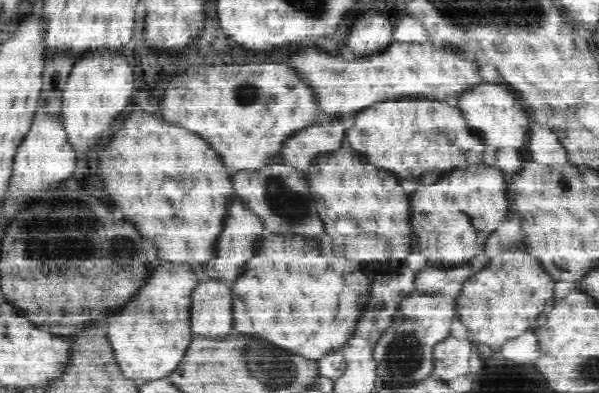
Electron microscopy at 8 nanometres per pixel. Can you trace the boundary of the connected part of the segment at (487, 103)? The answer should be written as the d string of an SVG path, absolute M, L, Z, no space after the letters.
M485 83L479 89L475 89L475 93L467 93L467 97L461 97L459 99L459 109L463 111L463 115L467 117L467 123L473 129L483 131L483 133L478 133L478 136L483 141L487 141L487 145L517 147L517 149L523 149L525 145L529 147L531 121L529 121L527 109L519 103L515 93L507 91L505 87Z

